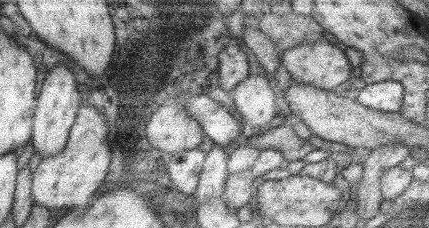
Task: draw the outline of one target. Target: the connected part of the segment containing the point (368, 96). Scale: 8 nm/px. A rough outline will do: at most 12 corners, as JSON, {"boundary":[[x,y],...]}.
{"boundary":[[380,81],[355,96],[361,106],[386,113],[400,109],[403,88]]}

